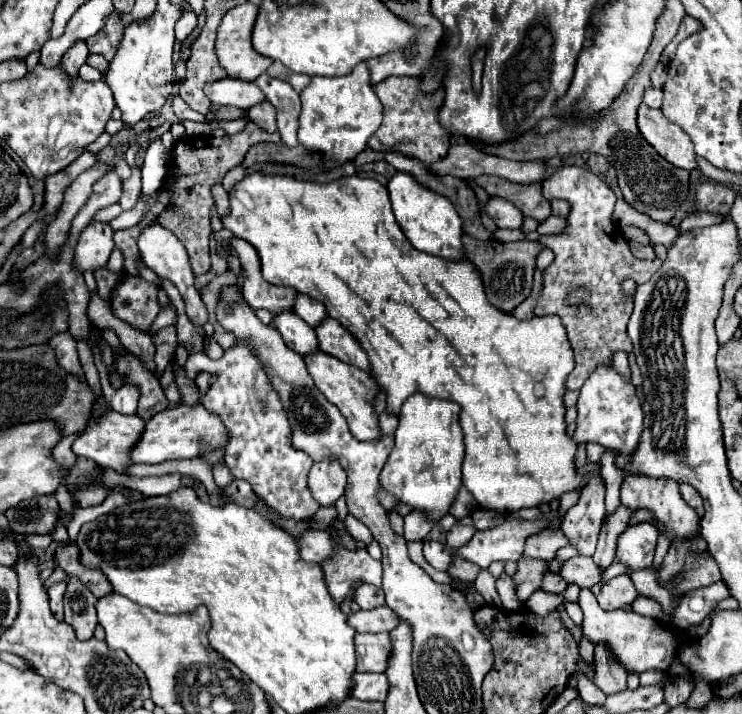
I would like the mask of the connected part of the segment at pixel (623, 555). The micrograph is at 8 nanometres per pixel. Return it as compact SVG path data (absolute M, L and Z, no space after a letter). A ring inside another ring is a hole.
M637 523L627 527L617 541L615 557L631 571L647 569L653 565L653 553L659 529L651 523Z

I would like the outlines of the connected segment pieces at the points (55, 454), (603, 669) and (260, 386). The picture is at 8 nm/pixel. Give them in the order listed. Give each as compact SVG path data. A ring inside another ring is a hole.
M79 433L64 436L61 441L57 443L57 447L52 450L52 458L59 463L59 467L63 469L65 475L67 475L69 469L77 463L77 456L72 452L71 446L78 436Z
M595 647L595 679L593 683L605 693L621 693L627 689L627 673L623 667L615 665L615 659L611 659L611 653L603 647Z
M237 341L235 347L227 349L225 355L219 361L215 361L215 367L217 367L215 373L219 375L219 379L211 385L207 395L201 399L201 405L207 411L217 413L221 417L223 425L227 427L229 439L225 445L225 465L231 469L231 473L237 479L249 481L253 491L259 497L263 497L267 501L267 505L273 507L283 517L295 519L295 521L311 519L315 515L315 511L319 509L319 503L311 497L309 487L307 487L307 473L309 473L309 465L313 465L313 461L303 451L299 451L291 445L291 427L289 427L287 415L283 413L279 395L273 391L259 361L247 349L247 341Z

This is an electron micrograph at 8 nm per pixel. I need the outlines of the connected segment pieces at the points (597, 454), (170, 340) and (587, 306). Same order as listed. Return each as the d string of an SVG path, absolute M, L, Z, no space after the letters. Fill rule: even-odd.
M587 443L587 461L599 461L599 459L601 459L601 455L603 455L605 451L611 451L615 457L617 457L617 455L621 455L621 453L615 453L615 449L607 449L607 447L603 447L603 445Z
M174 325L162 328L158 331L157 335L161 336L162 344L157 348L157 352L154 356L154 362L156 364L156 373L158 379L163 375L163 372L170 362L171 357L175 353L178 347L176 329Z
M575 165L561 167L543 181L543 197L549 201L569 201L571 211L567 215L563 233L539 237L541 245L553 249L555 261L543 271L543 291L537 301L535 315L555 313L561 317L575 353L575 369L567 377L567 389L581 389L581 385L597 365L611 361L613 351L633 351L631 339L627 337L627 321L633 311L633 301L623 295L621 281L633 279L637 285L647 283L649 277L659 271L661 261L637 259L631 253L627 239L611 221L617 197L609 189L609 185L593 171ZM573 287L587 287L591 299L579 307L567 305L565 295Z

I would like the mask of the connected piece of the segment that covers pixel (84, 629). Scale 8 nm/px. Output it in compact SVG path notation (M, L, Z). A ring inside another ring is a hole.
M69 579L67 591L65 591L65 623L69 623L75 629L77 639L87 641L93 637L93 631L97 627L97 615L95 615L95 597L93 593L79 581Z

